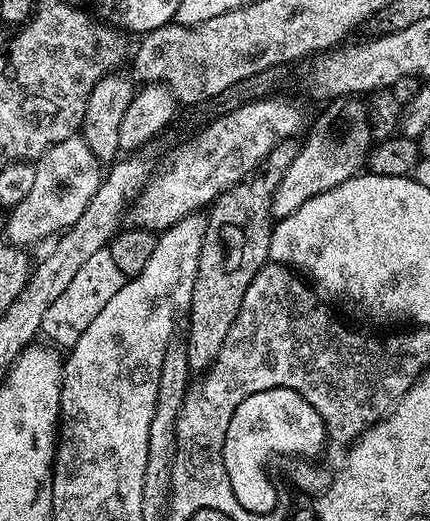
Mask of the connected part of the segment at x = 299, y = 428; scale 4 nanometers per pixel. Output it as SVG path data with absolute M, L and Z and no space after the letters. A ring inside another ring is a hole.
M272 389L271 391L259 391L259 395L251 395L239 403L235 409L235 415L231 417L231 433L237 435L227 435L233 437L235 441L226 439L223 447L231 447L235 443L235 453L239 447L243 447L243 457L249 461L249 447L251 447L251 461L263 459L263 455L269 455L271 452L282 452L284 456L299 456L302 451L305 456L314 452L316 458L320 458L323 453L323 447L326 446L327 438L325 436L325 424L321 416L303 395L299 395L290 389ZM245 433L245 435L239 435ZM241 437L245 443L241 443Z

